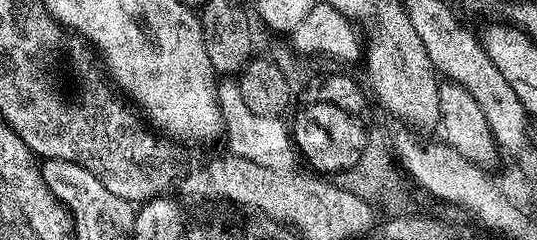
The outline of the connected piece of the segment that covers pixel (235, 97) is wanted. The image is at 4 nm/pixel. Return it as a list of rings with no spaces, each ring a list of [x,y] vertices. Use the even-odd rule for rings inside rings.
[[[222,79],[217,82],[216,94],[224,138],[230,144],[229,152],[240,159],[252,159],[252,163],[260,163],[260,167],[268,167],[281,173],[291,172],[295,168],[296,150],[291,130],[278,115],[265,117],[254,113],[248,103],[244,103],[244,95],[240,91],[237,80]]]

